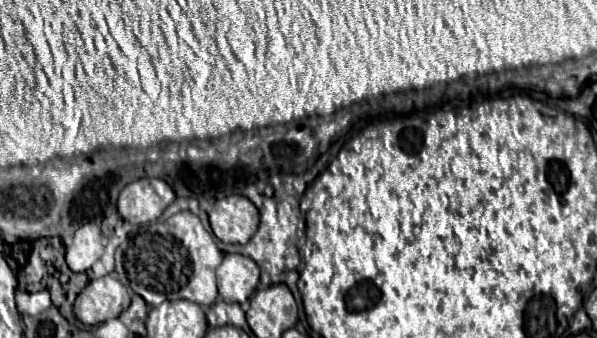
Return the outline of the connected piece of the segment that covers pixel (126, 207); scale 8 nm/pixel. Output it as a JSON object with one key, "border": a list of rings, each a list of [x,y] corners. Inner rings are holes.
{"border":[[[137,179],[129,183],[117,201],[119,215],[135,225],[149,223],[161,217],[165,207],[175,199],[173,189],[159,179]]]}

